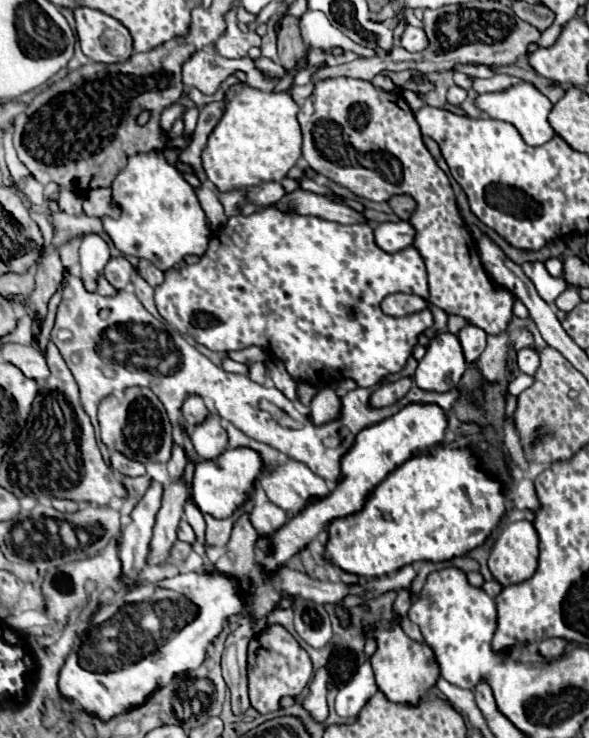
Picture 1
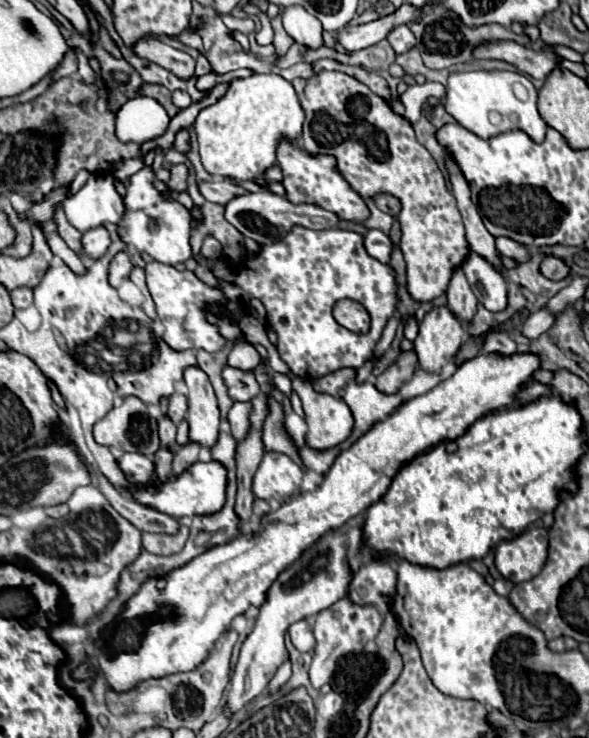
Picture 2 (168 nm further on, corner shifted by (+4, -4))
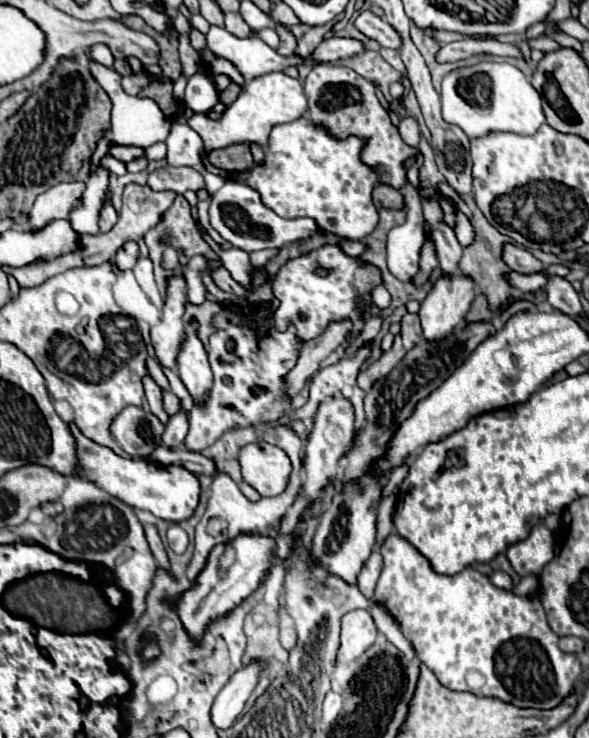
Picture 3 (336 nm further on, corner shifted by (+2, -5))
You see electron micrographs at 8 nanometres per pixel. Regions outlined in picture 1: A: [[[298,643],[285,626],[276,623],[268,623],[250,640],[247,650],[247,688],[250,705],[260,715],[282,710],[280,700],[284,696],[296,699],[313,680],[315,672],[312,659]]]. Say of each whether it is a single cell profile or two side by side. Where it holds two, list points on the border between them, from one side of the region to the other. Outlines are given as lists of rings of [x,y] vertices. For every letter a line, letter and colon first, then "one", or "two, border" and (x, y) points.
A: one

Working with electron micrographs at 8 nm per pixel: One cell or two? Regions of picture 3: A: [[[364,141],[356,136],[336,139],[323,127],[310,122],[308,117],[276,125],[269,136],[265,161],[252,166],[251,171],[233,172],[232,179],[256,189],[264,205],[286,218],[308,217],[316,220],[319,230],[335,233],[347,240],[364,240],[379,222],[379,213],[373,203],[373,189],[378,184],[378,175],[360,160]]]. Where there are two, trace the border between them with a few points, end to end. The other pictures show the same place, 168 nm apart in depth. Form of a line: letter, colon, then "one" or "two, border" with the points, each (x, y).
A: one

